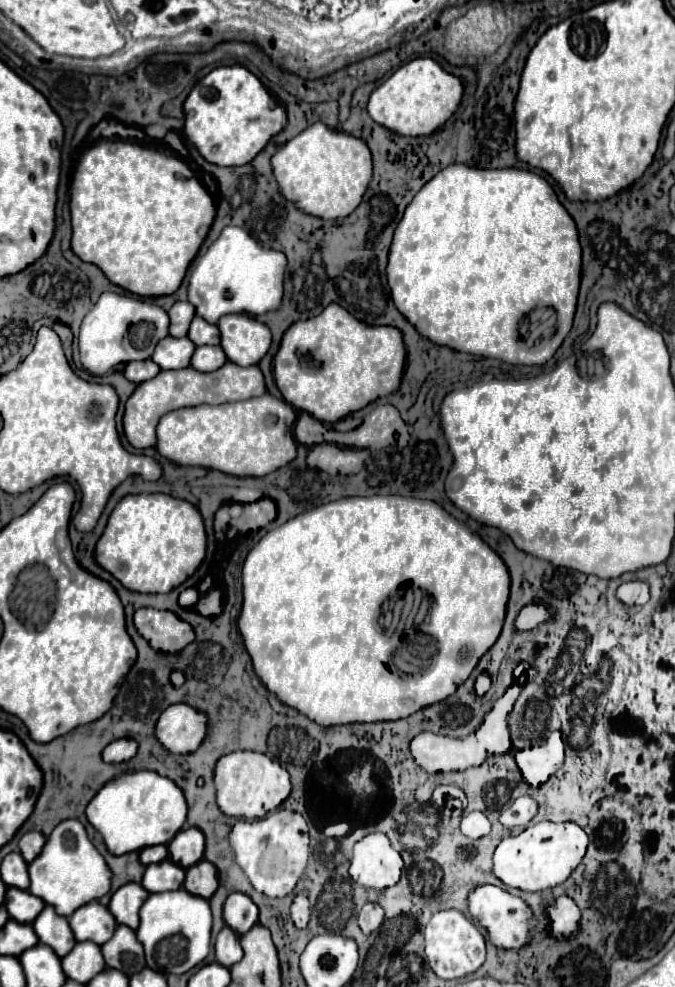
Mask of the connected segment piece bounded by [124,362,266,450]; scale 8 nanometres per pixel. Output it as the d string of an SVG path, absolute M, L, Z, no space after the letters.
M228 362L224 364L224 368L210 374L196 372L192 366L182 370L162 370L152 380L138 384L134 394L128 398L126 410L124 410L124 434L134 448L138 450L150 448L156 444L158 420L172 410L178 410L184 406L198 406L198 404L238 402L238 400L248 400L262 394L266 394L266 386L264 386L264 376L256 364L242 368L234 362Z

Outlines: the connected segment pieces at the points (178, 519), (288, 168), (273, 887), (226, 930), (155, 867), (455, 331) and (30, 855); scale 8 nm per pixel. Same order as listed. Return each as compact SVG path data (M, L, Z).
M128 494L112 510L104 534L96 544L96 562L118 578L126 588L148 594L164 594L180 586L196 572L206 556L206 528L200 510L180 498L168 494Z
M314 122L278 148L272 156L272 168L280 192L300 210L324 220L336 220L346 218L360 204L372 178L372 154L364 140L332 130L324 122Z
M266 814L256 820L234 824L230 830L230 844L238 866L252 886L270 898L282 898L294 890L310 856L308 826L300 814Z
M224 926L220 930L220 934L216 936L216 944L214 944L214 950L216 950L216 960L224 966L232 966L236 964L240 958L242 958L242 946L240 946L240 936L230 928L230 926Z
M170 858L150 864L144 872L144 880L142 886L148 892L166 892L166 890L178 890L184 884L184 876L186 870L180 868L176 862L172 862Z
M452 164L426 182L408 204L392 240L386 272L396 308L432 342L510 364L544 364L572 328L580 266L576 224L542 176L520 168L480 170Z
M26 832L22 838L20 838L20 852L24 856L26 862L32 862L40 852L42 852L42 846L44 846L44 836L40 832Z

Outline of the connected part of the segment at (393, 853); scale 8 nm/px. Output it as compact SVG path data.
M366 834L354 844L350 862L350 876L354 882L366 888L384 890L400 880L402 868L402 856L398 850L392 848L386 834Z

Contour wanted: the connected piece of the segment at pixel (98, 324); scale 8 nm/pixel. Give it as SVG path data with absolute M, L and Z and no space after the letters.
M104 292L92 310L84 316L80 326L80 362L96 376L106 374L118 364L132 360L146 360L152 356L154 346L168 336L168 312L156 304L144 302L130 294Z

